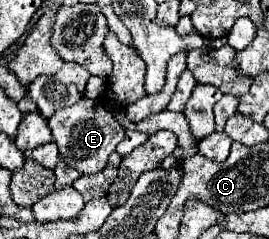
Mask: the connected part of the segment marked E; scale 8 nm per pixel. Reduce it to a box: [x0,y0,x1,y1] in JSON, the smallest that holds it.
[49,96,125,174]

